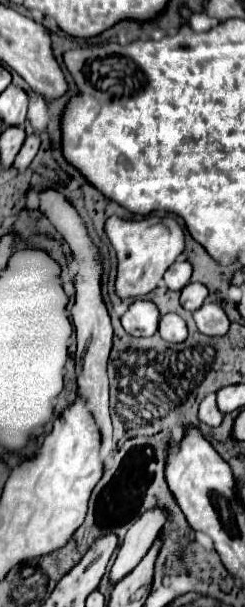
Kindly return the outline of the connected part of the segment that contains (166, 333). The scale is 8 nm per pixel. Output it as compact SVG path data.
M176 313L164 315L160 319L160 335L162 335L162 339L166 339L170 343L182 343L188 337L188 329L186 329L184 319Z

